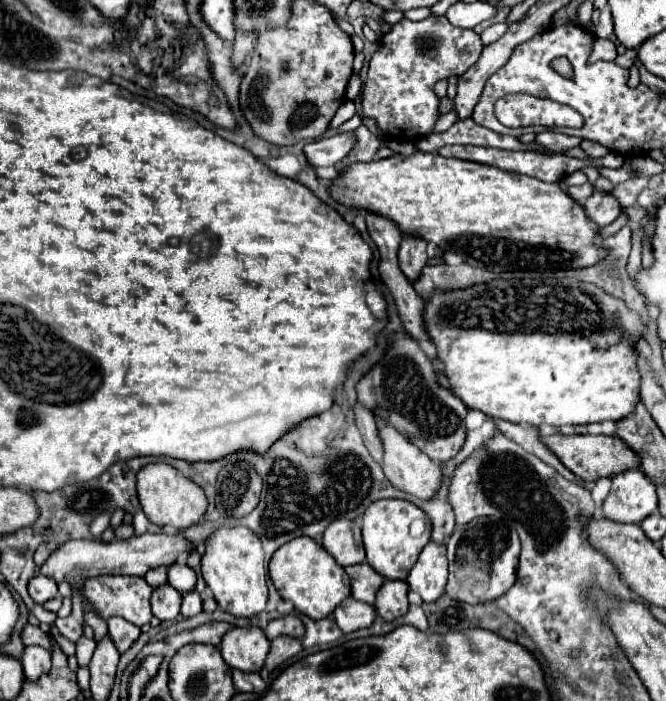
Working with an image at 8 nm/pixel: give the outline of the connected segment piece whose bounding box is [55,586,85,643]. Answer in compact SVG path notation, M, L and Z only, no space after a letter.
M83 586L71 596L71 615L65 618L58 617L55 620L59 632L73 643L76 643L83 635L83 625L85 622L83 617L82 592Z

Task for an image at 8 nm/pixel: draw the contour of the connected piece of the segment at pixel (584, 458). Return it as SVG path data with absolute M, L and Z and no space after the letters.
M554 434L554 436L544 436L542 442L562 460L562 464L572 470L578 478L584 482L596 482L600 478L612 478L624 470L630 468L640 468L640 456L628 448L624 442L620 442L618 436L564 436L564 434Z

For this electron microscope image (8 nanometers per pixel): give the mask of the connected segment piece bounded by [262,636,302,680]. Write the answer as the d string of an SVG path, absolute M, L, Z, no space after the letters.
M280 636L276 640L270 642L270 652L268 652L268 660L264 664L264 670L262 670L262 678L268 680L268 676L280 668L284 662L288 662L290 658L298 656L302 652L302 644L300 640L296 638L290 638L290 636Z

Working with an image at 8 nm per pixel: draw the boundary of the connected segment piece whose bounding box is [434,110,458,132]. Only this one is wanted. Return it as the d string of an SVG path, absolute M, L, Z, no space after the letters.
M452 110L452 112L444 114L444 116L440 116L440 120L438 120L438 122L436 122L436 126L434 126L434 132L444 132L444 130L448 130L456 120L458 120L456 110Z

